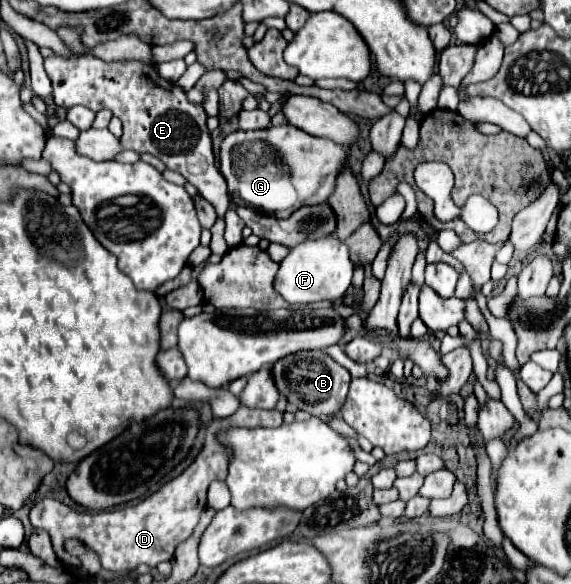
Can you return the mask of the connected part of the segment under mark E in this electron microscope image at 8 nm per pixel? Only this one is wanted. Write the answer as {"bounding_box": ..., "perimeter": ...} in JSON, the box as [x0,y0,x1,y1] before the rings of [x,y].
{"bounding_box":[45,56,229,218],"perimeter":[[[49,56],[45,58],[45,72],[53,84],[53,100],[57,106],[61,108],[71,108],[71,106],[87,106],[91,110],[111,110],[113,116],[117,116],[123,122],[123,134],[121,142],[125,150],[135,150],[139,154],[147,152],[147,154],[157,154],[159,160],[165,162],[165,166],[173,172],[179,172],[187,178],[189,184],[193,184],[199,194],[213,204],[213,208],[217,210],[219,218],[225,216],[227,208],[229,208],[229,192],[227,192],[227,182],[223,178],[223,174],[219,172],[217,164],[215,164],[215,154],[213,154],[213,140],[211,140],[211,132],[207,128],[207,114],[203,110],[203,106],[189,102],[185,90],[167,80],[161,78],[157,68],[149,62],[141,62],[141,60],[117,60],[117,62],[103,62],[99,58],[91,58],[91,56]]]}

